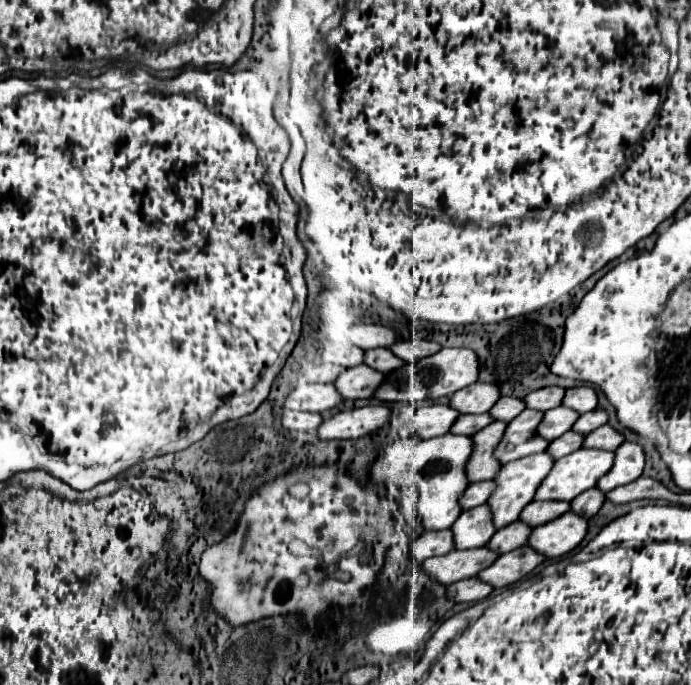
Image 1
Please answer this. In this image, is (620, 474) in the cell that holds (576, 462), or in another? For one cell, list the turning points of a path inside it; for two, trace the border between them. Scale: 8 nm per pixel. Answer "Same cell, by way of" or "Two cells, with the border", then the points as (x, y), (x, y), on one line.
Two cells, with the border (597, 486), (597, 483), (600, 481), (600, 478), (604, 477), (612, 469), (612, 466), (615, 462), (615, 452)

